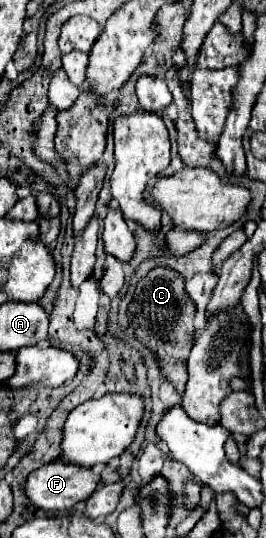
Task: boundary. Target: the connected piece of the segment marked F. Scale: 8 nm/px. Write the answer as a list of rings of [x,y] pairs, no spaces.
[[[55,460],[55,462],[45,464],[43,468],[29,474],[27,496],[35,506],[39,506],[43,510],[61,512],[61,510],[75,508],[75,504],[79,504],[79,502],[85,502],[95,492],[99,482],[101,482],[99,470],[79,468],[77,464],[71,464],[71,462],[65,462],[65,460]]]

